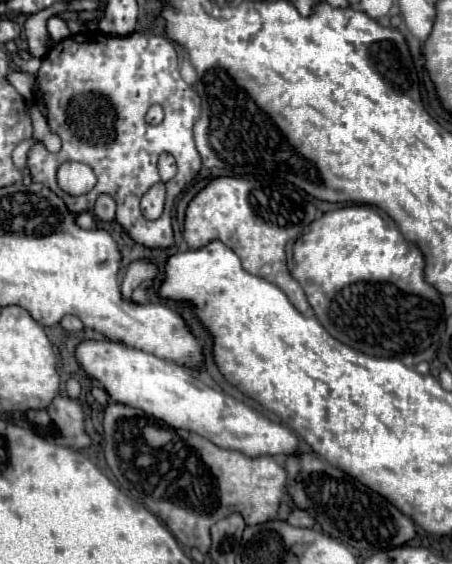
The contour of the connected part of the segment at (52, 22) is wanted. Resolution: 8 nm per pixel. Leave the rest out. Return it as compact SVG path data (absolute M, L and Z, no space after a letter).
M52 16L47 22L47 30L50 38L55 42L62 41L71 35L66 21L59 16Z

